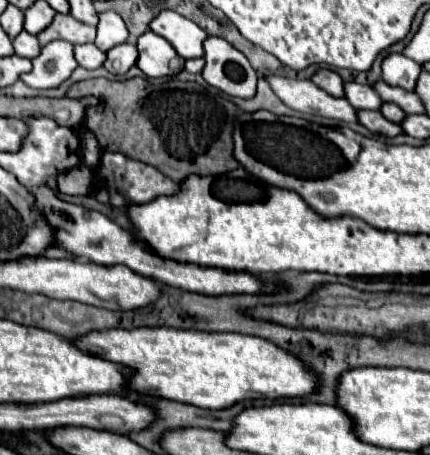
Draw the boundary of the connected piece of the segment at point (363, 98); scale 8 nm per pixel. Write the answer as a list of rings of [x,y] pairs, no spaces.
[[[347,82],[345,84],[345,98],[357,110],[379,110],[381,104],[383,104],[381,96],[371,86],[357,84],[357,82]]]

